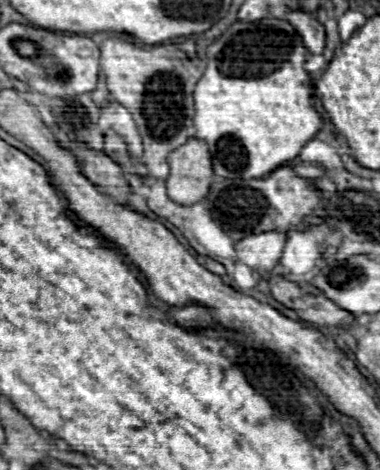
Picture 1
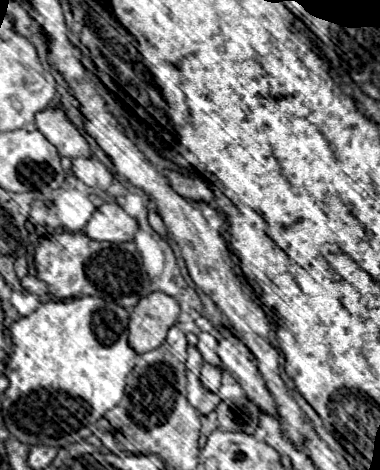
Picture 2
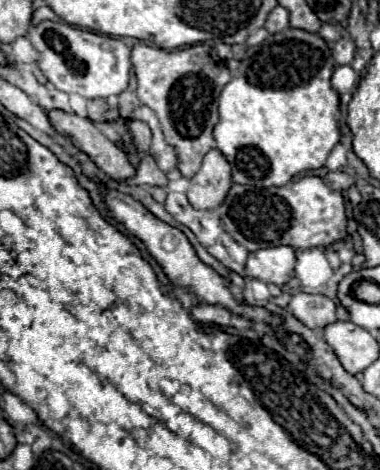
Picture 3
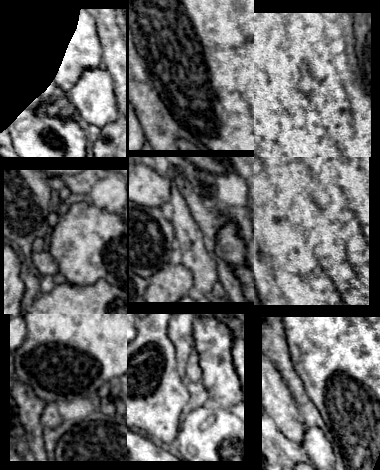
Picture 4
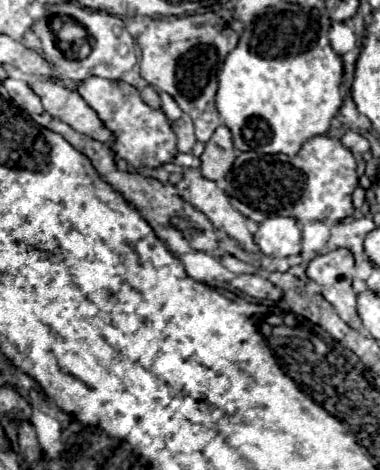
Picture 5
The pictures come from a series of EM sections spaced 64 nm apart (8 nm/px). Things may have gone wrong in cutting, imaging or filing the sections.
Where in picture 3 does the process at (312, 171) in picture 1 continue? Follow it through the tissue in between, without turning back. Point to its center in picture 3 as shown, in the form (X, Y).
(341, 182)

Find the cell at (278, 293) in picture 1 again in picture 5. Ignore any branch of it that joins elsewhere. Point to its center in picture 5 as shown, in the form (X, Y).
(334, 271)

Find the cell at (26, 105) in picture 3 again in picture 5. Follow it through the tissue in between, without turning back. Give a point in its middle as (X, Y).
(21, 90)

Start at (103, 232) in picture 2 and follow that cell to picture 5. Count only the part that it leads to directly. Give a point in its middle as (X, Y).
(276, 237)

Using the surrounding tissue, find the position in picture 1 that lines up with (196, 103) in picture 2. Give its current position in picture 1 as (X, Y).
(218, 394)

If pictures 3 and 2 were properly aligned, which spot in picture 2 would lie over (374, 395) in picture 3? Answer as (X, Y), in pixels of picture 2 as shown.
(52, 69)

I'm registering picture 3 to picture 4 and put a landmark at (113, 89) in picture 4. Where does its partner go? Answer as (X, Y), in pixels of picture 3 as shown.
(343, 365)

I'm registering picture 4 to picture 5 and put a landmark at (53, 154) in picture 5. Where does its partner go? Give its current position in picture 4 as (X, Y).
(321, 375)

